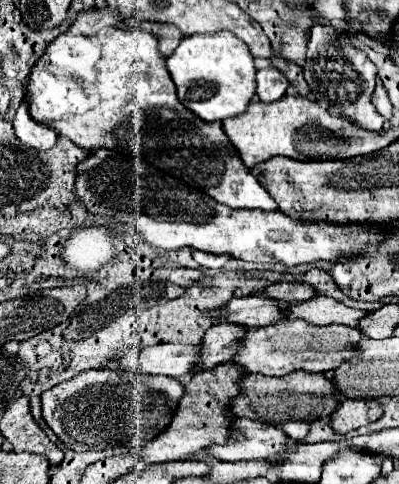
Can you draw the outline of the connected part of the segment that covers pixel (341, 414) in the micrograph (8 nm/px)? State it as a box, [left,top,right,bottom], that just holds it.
[329,399,381,435]

